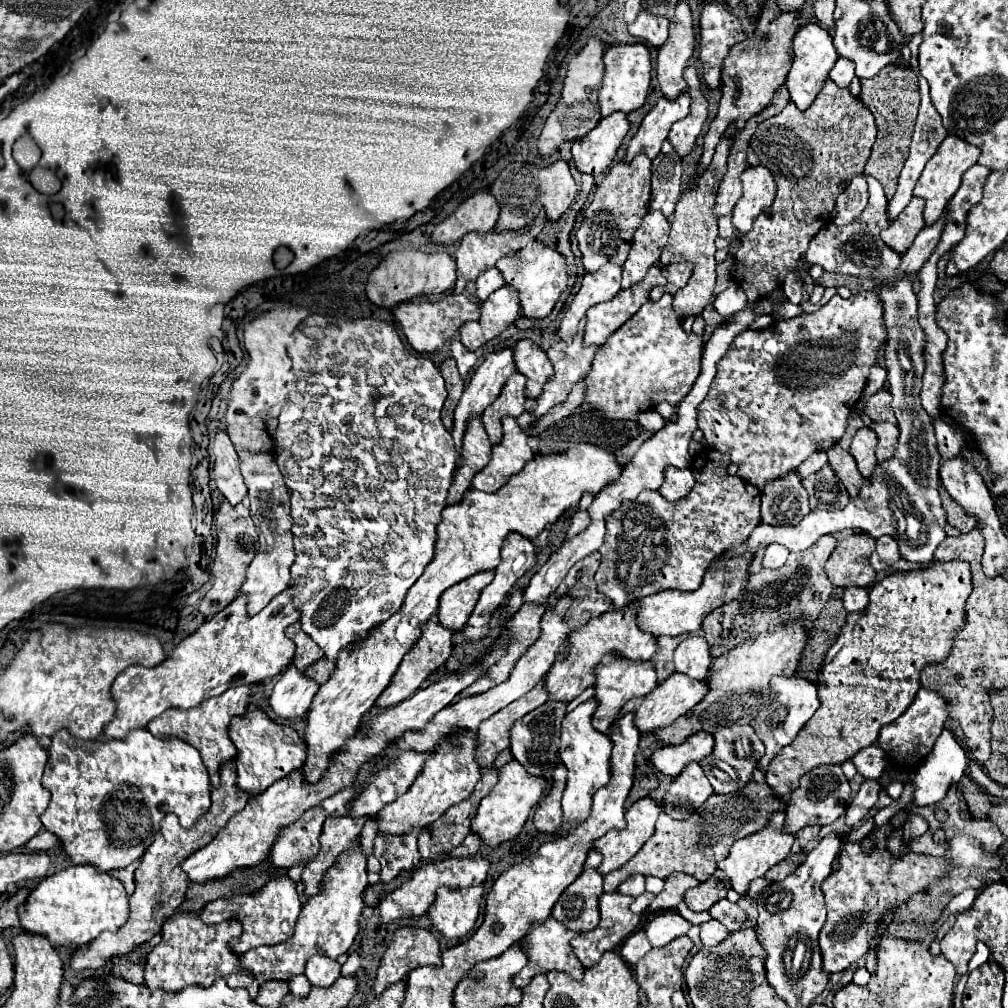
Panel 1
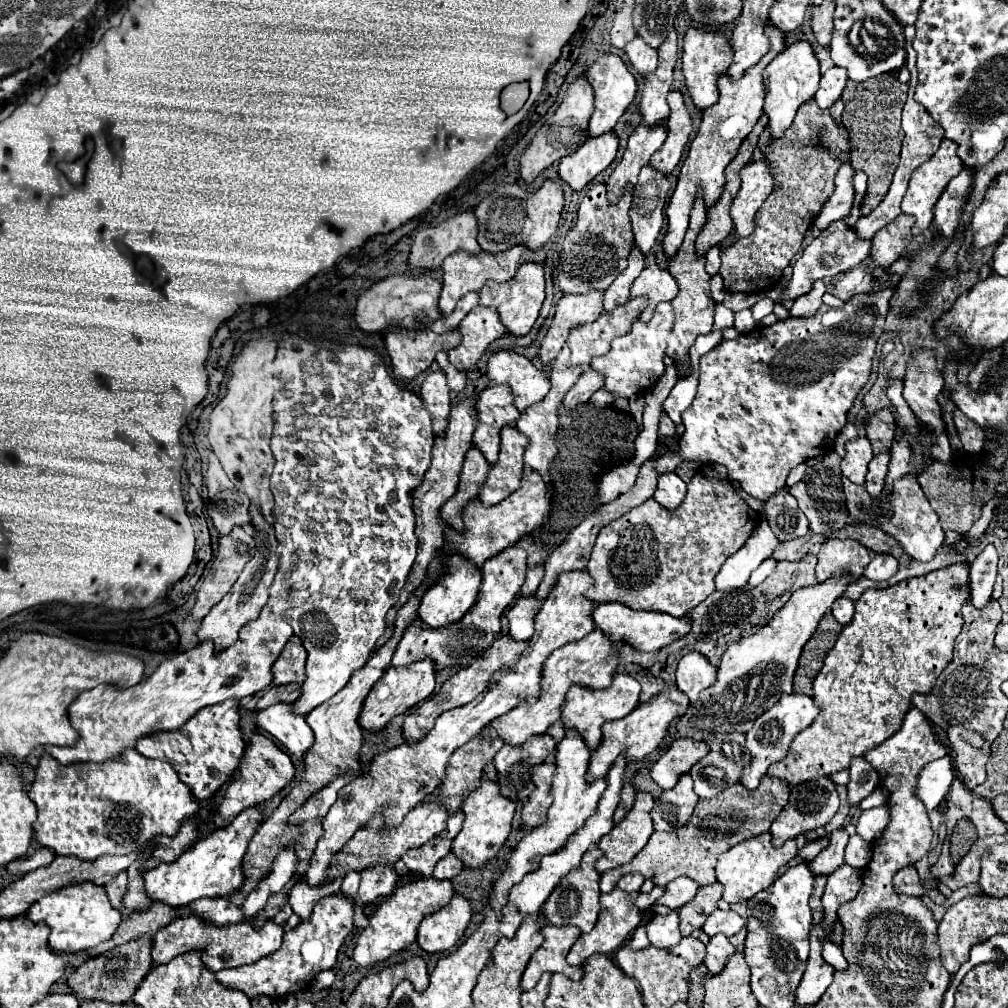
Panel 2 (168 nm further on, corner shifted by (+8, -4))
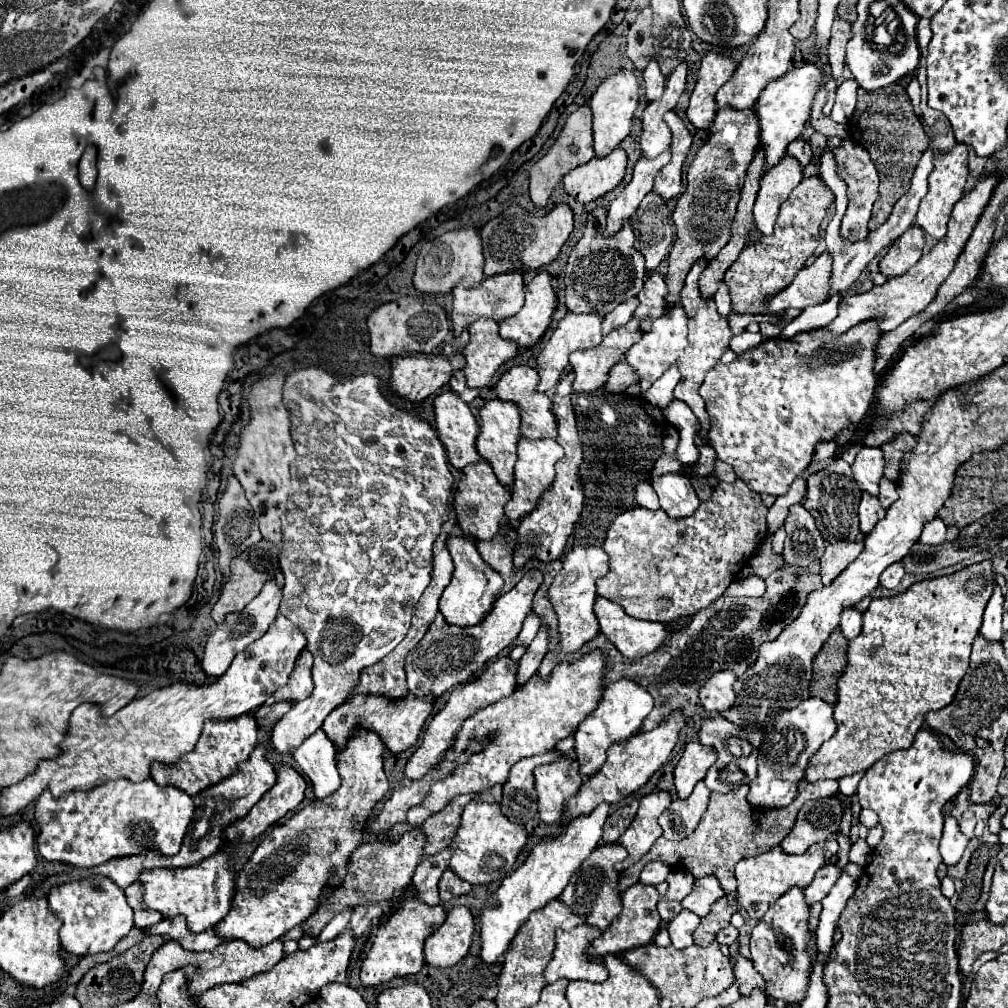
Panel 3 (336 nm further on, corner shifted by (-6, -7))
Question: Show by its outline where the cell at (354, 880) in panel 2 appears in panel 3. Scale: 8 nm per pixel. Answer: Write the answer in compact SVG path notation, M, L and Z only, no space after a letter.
M350 909L348 913L342 913L342 915L334 917L334 919L324 927L324 931L316 937L314 943L326 943L326 941L332 941L332 939L336 939L338 935L346 933L346 929L348 929L348 921L350 921L350 913L352 913L352 909Z

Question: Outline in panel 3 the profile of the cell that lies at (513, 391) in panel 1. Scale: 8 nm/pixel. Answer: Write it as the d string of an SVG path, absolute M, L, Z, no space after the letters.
M486 401L484 407L480 409L480 435L476 441L476 449L484 461L488 461L494 469L494 475L498 481L506 487L512 489L514 485L514 463L516 463L516 445L520 441L520 413L518 407L510 401Z

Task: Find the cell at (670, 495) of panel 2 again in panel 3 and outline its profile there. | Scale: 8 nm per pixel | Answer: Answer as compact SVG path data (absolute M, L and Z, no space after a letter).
M668 473L654 477L652 487L660 497L660 507L674 519L688 517L700 505L692 481L684 473Z

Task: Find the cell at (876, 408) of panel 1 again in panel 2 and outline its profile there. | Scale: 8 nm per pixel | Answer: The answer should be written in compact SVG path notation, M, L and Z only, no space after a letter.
M882 408L874 416L866 418L864 430L866 430L866 436L868 436L870 444L872 444L874 454L890 450L892 440L896 436L896 424L894 424L892 412L888 408Z

